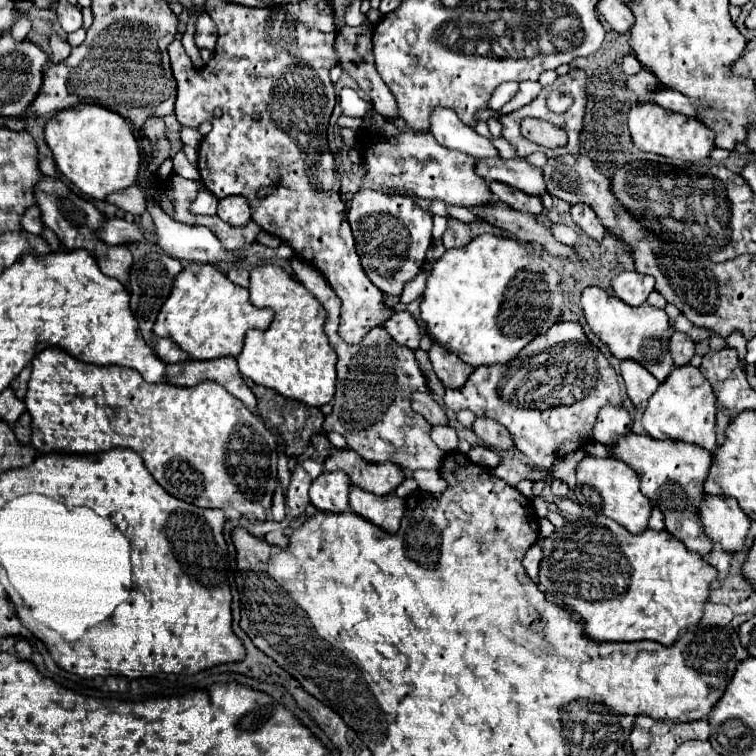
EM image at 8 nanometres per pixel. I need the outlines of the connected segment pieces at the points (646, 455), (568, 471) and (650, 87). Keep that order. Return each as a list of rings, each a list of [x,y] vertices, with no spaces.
[[[629,433],[613,447],[617,459],[629,463],[639,479],[641,479],[641,493],[661,509],[665,517],[665,529],[675,535],[691,553],[699,553],[705,557],[713,545],[709,537],[705,537],[699,521],[699,505],[705,499],[705,477],[709,475],[713,453],[693,447],[689,443],[675,443],[675,441],[655,441],[647,435]]]
[[[579,449],[579,451],[573,451],[561,459],[555,461],[555,465],[549,469],[549,473],[555,477],[555,479],[561,479],[569,485],[569,489],[574,493],[576,486],[576,468],[577,463],[587,455],[585,449]]]
[[[641,67],[641,71],[639,71],[637,75],[629,75],[629,77],[625,79],[625,83],[627,83],[627,89],[629,89],[633,95],[637,95],[639,99],[643,99],[643,101],[649,101],[649,97],[651,97],[653,93],[657,93],[659,89],[665,89],[665,87],[657,81],[655,73],[651,73],[651,71],[645,69],[645,67]]]

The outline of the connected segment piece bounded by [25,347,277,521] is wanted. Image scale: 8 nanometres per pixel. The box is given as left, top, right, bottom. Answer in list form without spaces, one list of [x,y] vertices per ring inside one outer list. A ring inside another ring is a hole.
[[[47,347],[43,351],[39,351],[33,361],[31,361],[31,379],[29,379],[29,389],[25,395],[25,405],[27,411],[31,413],[31,429],[33,429],[33,445],[37,447],[39,453],[101,453],[101,451],[109,451],[115,447],[129,447],[133,451],[137,451],[143,461],[145,467],[149,469],[149,473],[155,477],[155,481],[173,497],[183,499],[187,503],[193,503],[197,507],[233,507],[237,509],[241,515],[255,515],[257,521],[265,521],[265,509],[271,505],[275,487],[277,487],[277,445],[275,445],[275,437],[273,433],[269,433],[269,429],[265,427],[263,421],[259,421],[241,401],[237,401],[237,397],[229,395],[227,389],[221,389],[221,385],[217,385],[215,381],[205,381],[201,385],[195,385],[193,389],[177,389],[177,385],[165,385],[165,381],[157,383],[157,385],[149,385],[141,373],[137,373],[135,369],[129,367],[119,367],[119,365],[89,365],[83,361],[77,361],[73,355],[65,353],[65,349],[61,347]]]

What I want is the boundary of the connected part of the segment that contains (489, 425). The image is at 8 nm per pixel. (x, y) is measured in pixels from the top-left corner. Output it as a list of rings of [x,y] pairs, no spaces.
[[[477,417],[475,423],[473,423],[473,431],[477,433],[477,437],[487,445],[487,447],[493,447],[497,451],[509,451],[509,449],[515,449],[513,445],[513,439],[509,437],[509,431],[493,421],[493,419],[487,419],[487,417]]]

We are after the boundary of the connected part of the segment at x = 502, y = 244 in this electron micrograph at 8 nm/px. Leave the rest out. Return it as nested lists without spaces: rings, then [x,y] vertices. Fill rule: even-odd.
[[[479,235],[463,249],[449,249],[433,265],[421,301],[421,319],[435,343],[471,367],[503,365],[533,337],[559,321],[565,305],[561,275],[511,237]]]

